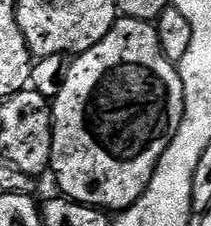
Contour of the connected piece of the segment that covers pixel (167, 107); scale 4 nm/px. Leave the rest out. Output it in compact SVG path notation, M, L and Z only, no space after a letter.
M120 18L117 19L116 25L108 31L106 38L102 38L102 42L98 42L90 50L79 53L73 59L69 76L62 86L61 93L51 101L51 106L52 167L50 170L56 176L59 191L67 199L76 200L80 204L92 204L95 208L103 208L105 210L113 210L112 208L123 210L134 202L138 202L138 198L146 190L146 186L150 182L150 178L156 169L156 164L162 158L166 146L170 146L170 142L176 136L178 129L180 129L180 123L184 117L184 87L182 86L179 67L162 50L162 42L158 42L158 34L155 27L146 20Z

